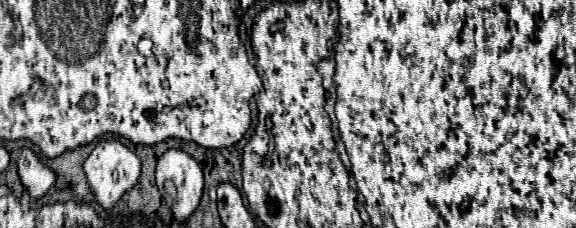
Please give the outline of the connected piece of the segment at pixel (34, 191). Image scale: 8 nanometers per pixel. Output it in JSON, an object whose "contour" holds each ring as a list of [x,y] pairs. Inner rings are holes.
{"contour":[[[21,149],[21,155],[17,159],[17,173],[31,197],[45,195],[47,189],[55,183],[55,173],[45,167],[31,149]]]}

